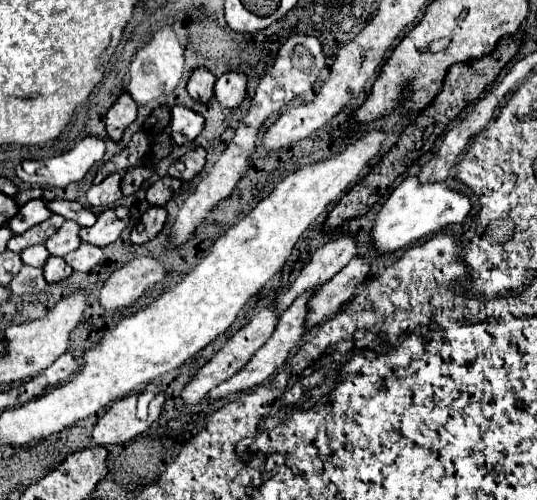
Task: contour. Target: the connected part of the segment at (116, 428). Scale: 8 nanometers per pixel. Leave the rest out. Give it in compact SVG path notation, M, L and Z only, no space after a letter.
M148 385L146 391L154 393L154 399L150 403L148 409L148 417L146 419L138 419L136 417L136 399L138 395L132 393L120 401L116 401L94 425L90 441L96 445L120 445L126 443L138 435L142 435L152 421L158 419L158 415L162 413L162 405L164 405L164 395L162 395L162 387L160 385Z

